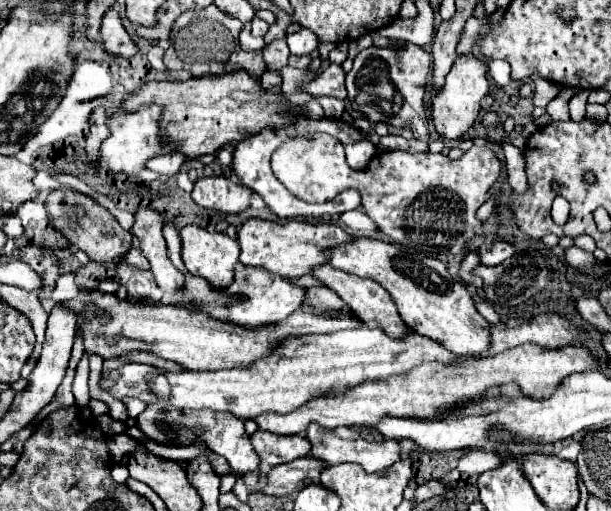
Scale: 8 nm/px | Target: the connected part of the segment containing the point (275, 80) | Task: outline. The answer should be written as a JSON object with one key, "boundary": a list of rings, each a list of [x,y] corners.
{"boundary":[[[266,70],[266,72],[262,74],[262,90],[272,90],[272,88],[276,88],[276,86],[280,86],[280,84],[282,84],[280,72]]]}

